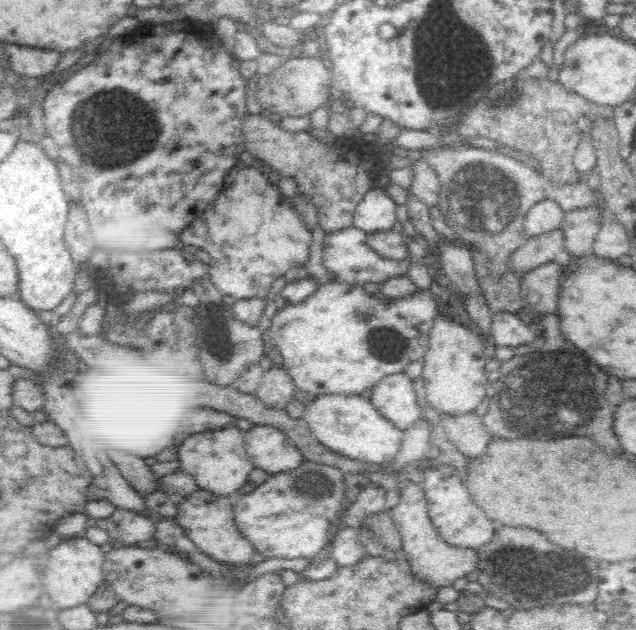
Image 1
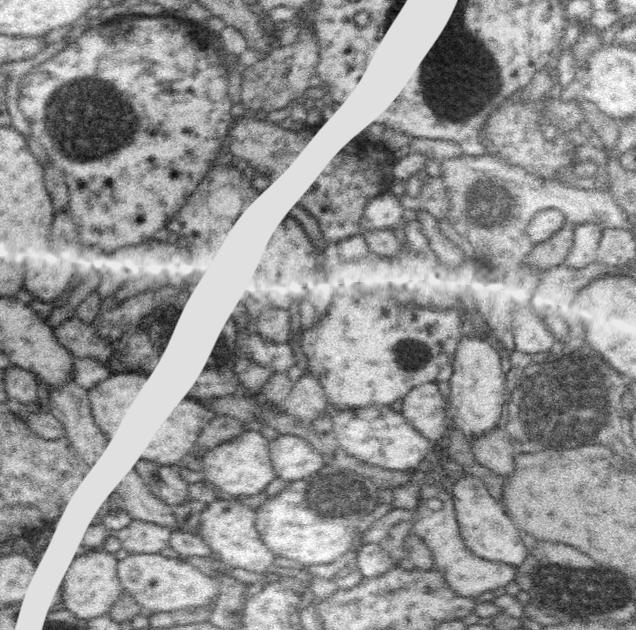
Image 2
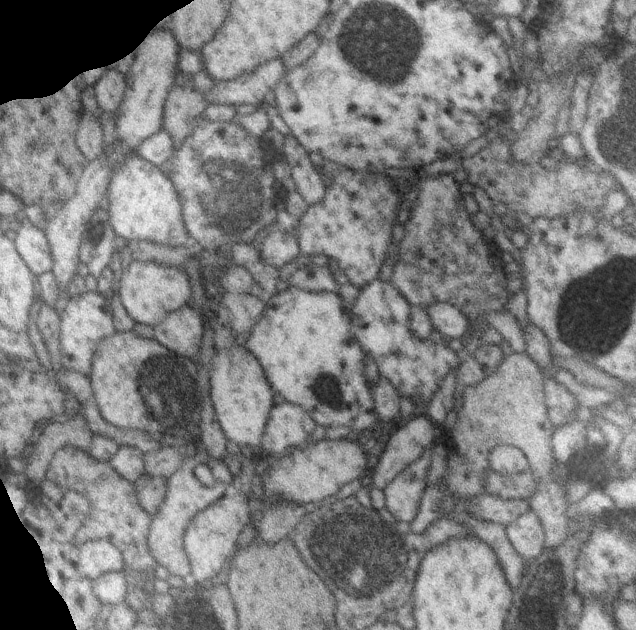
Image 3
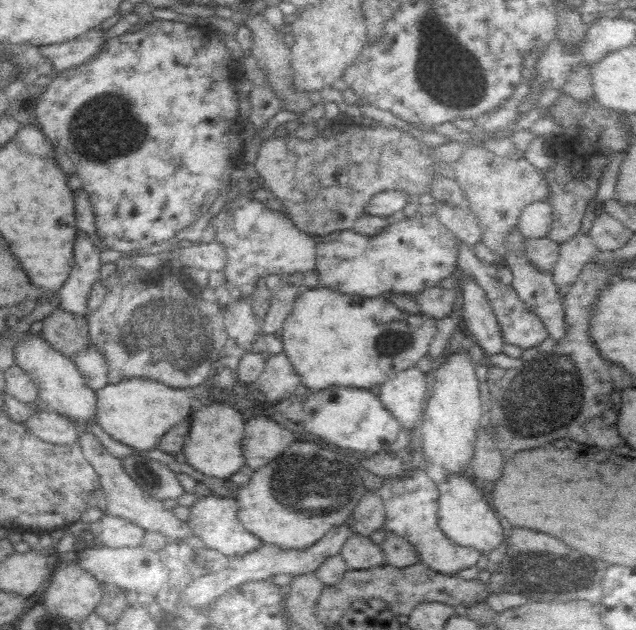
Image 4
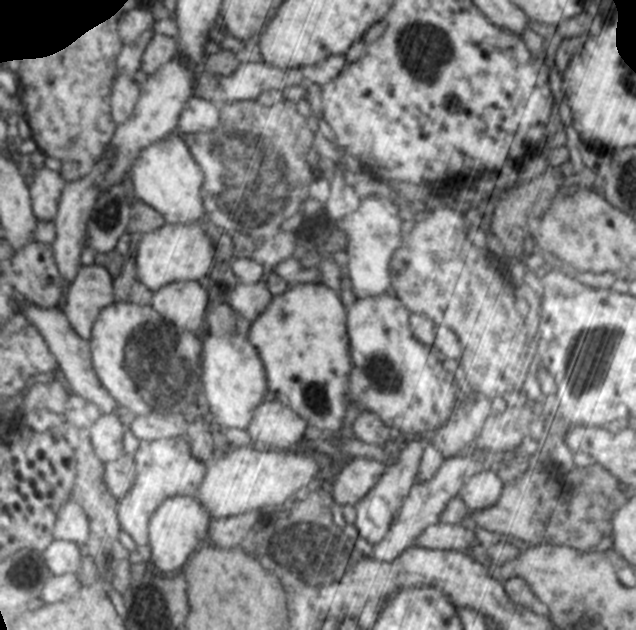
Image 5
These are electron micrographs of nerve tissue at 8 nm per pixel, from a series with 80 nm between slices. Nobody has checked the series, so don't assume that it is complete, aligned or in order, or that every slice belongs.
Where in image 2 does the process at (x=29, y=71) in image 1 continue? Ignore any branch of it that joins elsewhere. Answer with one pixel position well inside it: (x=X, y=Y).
(x=7, y=50)

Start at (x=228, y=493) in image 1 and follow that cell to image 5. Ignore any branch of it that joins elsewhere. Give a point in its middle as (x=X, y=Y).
(x=172, y=254)

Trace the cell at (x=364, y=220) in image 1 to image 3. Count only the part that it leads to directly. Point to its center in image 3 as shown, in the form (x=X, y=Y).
(x=448, y=320)

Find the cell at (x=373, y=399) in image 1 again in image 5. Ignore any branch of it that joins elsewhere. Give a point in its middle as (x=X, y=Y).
(x=274, y=424)

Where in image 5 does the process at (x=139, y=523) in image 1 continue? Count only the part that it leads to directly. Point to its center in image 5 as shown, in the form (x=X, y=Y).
(x=47, y=188)

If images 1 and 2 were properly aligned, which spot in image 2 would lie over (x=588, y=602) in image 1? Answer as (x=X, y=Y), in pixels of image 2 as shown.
(x=623, y=619)

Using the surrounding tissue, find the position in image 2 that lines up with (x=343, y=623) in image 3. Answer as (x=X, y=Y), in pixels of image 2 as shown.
(x=620, y=450)

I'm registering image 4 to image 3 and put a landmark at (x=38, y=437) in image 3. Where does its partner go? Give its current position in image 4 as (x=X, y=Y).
(x=290, y=619)

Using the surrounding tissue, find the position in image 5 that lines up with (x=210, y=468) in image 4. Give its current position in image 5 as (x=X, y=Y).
(x=138, y=264)

